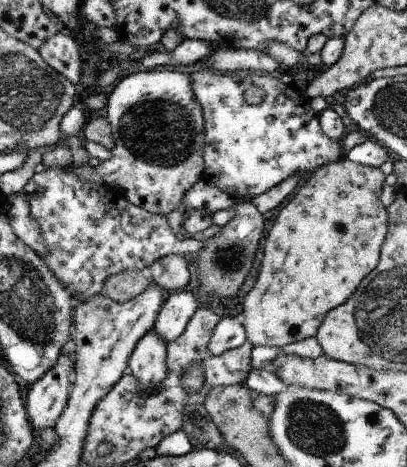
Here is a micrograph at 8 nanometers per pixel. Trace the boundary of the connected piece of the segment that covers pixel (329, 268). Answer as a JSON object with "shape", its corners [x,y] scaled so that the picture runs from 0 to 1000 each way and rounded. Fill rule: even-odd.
{"shape":[[[843,334],[828,347],[796,351],[789,360],[762,370],[744,388],[744,398],[722,413],[708,428],[698,445],[690,445],[671,486],[651,510],[649,550],[629,606],[619,621],[607,627],[597,642],[597,668],[592,692],[602,704],[607,730],[622,743],[654,741],[695,745],[700,739],[735,732],[764,722],[774,722],[796,692],[799,677],[823,657],[835,657],[853,647],[853,640],[875,623],[875,617],[894,604],[904,587],[916,580],[926,563],[934,561],[936,522],[943,522],[946,505],[953,501],[953,443],[936,433],[936,403],[943,403],[948,375],[926,358],[877,351],[857,338]]]}

